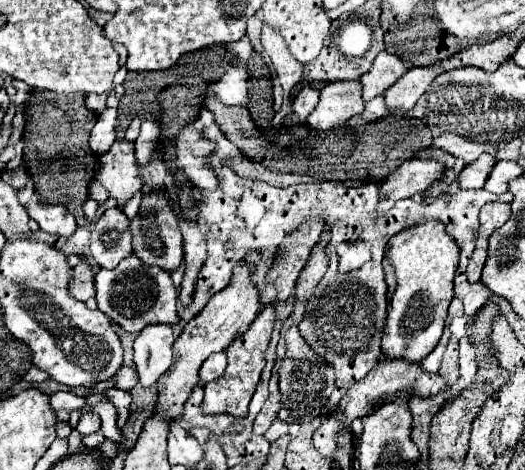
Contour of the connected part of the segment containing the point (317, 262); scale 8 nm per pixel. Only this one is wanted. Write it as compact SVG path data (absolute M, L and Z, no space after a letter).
M321 239L313 249L311 249L311 255L303 267L303 271L299 273L299 279L295 281L295 301L293 301L293 311L291 315L287 317L287 321L283 323L283 327L291 327L291 325L299 325L301 323L301 317L303 317L303 311L305 311L305 305L307 305L307 299L313 295L317 283L321 281L321 277L325 275L329 267L329 255L327 255L327 241Z

